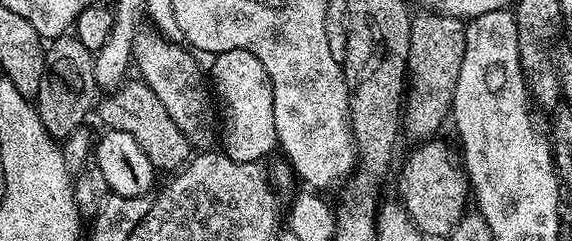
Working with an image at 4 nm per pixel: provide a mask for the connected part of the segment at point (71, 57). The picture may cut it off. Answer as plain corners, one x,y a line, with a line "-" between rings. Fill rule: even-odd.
73,34
53,38
45,48
44,78
36,96
36,108
47,133
55,139
65,139
81,128
89,111
93,110
98,92
93,53

